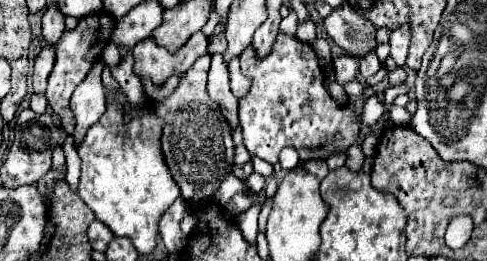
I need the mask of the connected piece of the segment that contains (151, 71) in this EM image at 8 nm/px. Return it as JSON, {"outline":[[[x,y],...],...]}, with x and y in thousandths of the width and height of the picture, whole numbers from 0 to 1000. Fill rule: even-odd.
{"outline":[[[415,126],[394,134],[394,149],[357,211],[337,180],[324,180],[312,149],[287,157],[275,180],[275,280],[283,295],[308,295],[316,318],[341,310],[349,287],[378,287],[378,272],[423,203],[427,149]]]}

